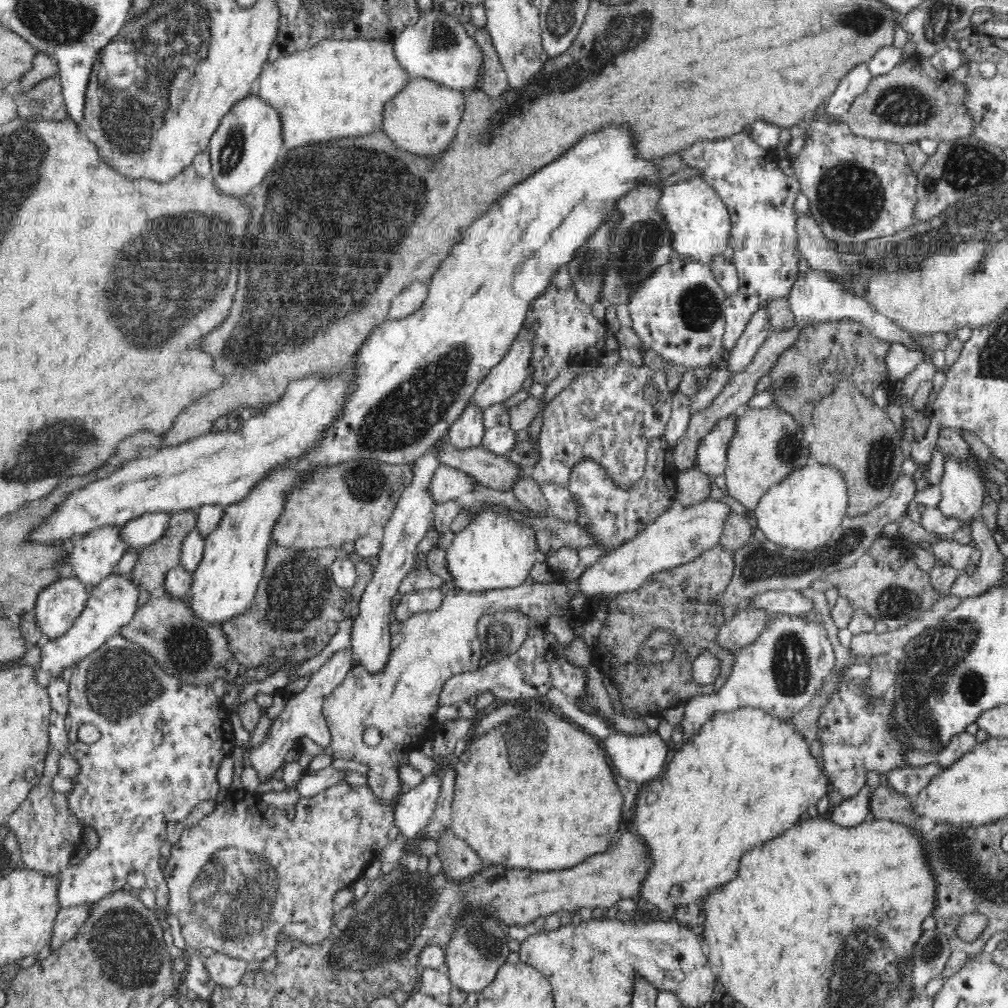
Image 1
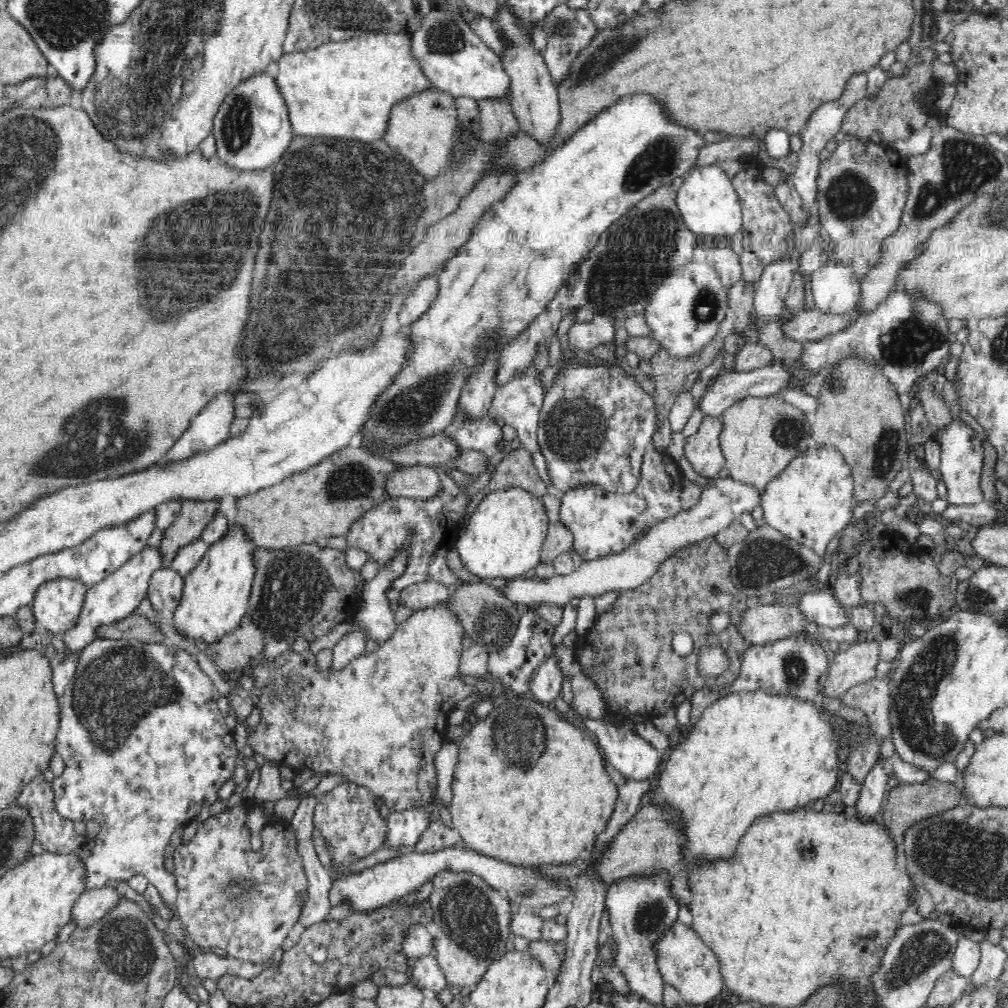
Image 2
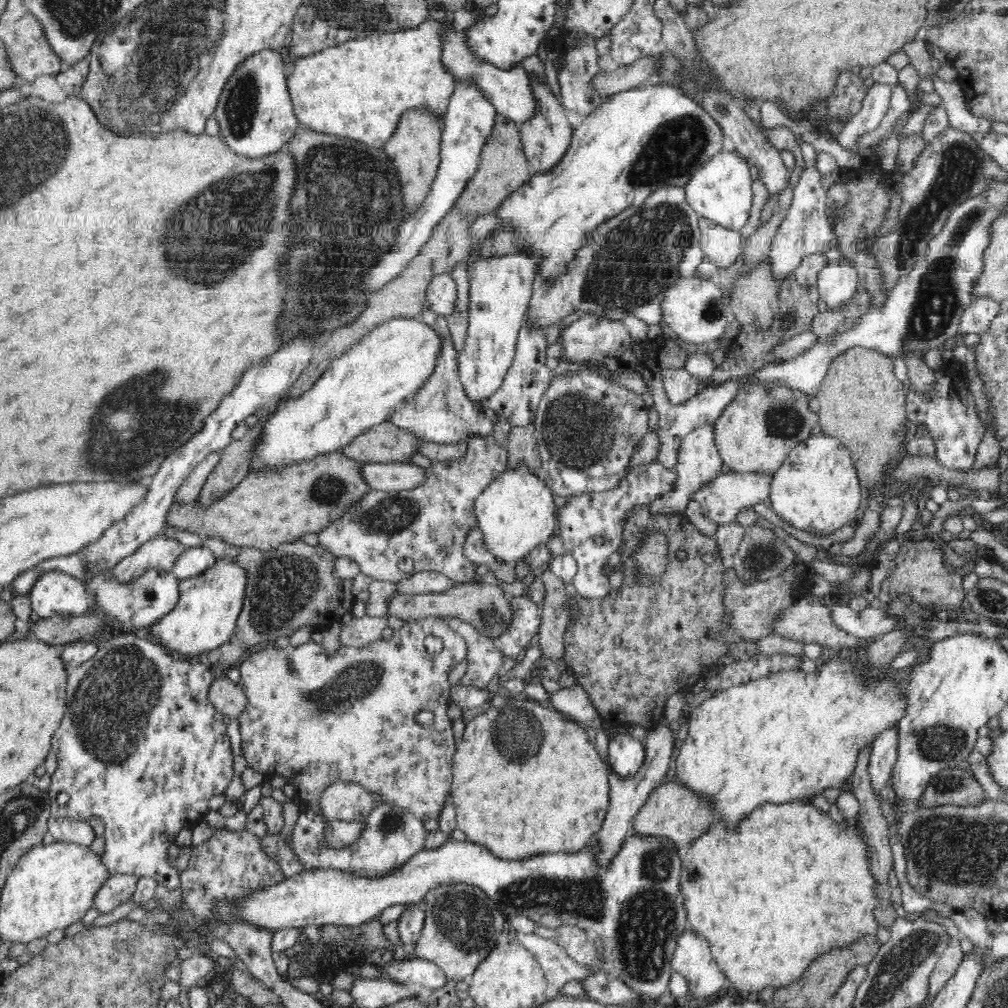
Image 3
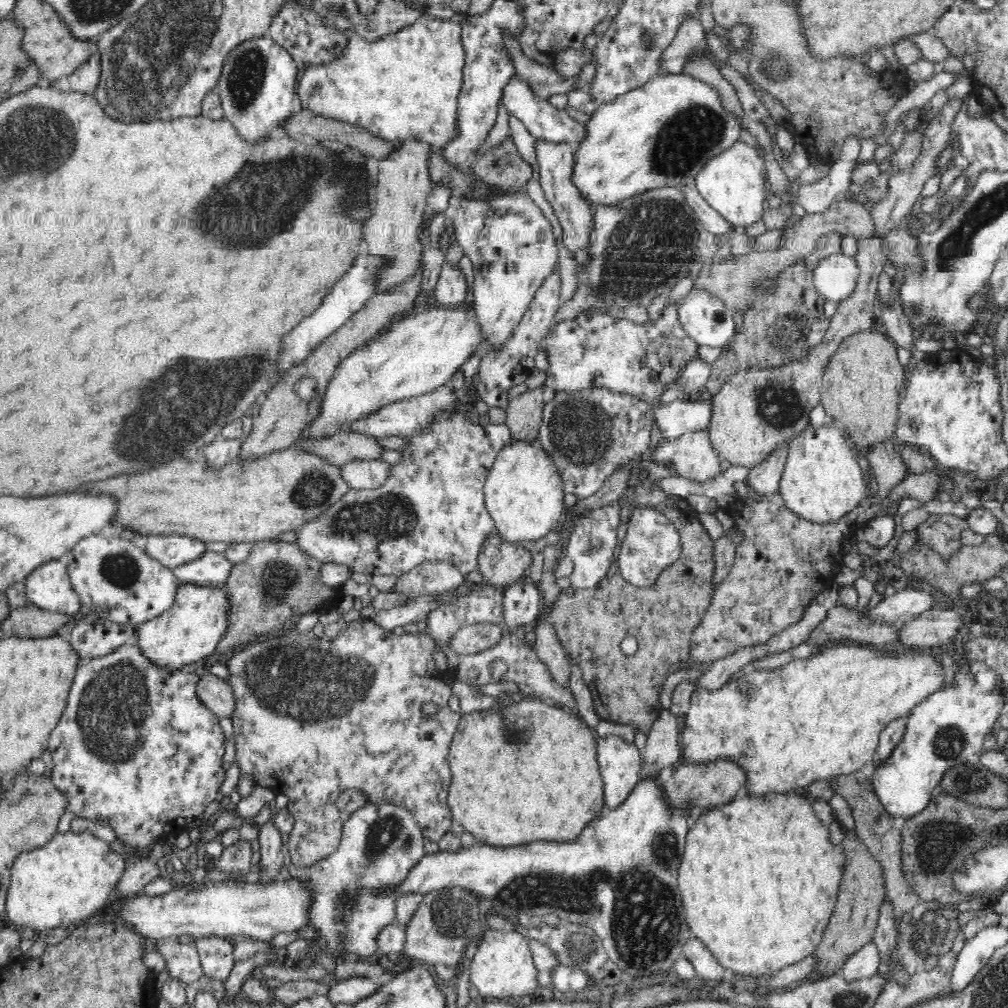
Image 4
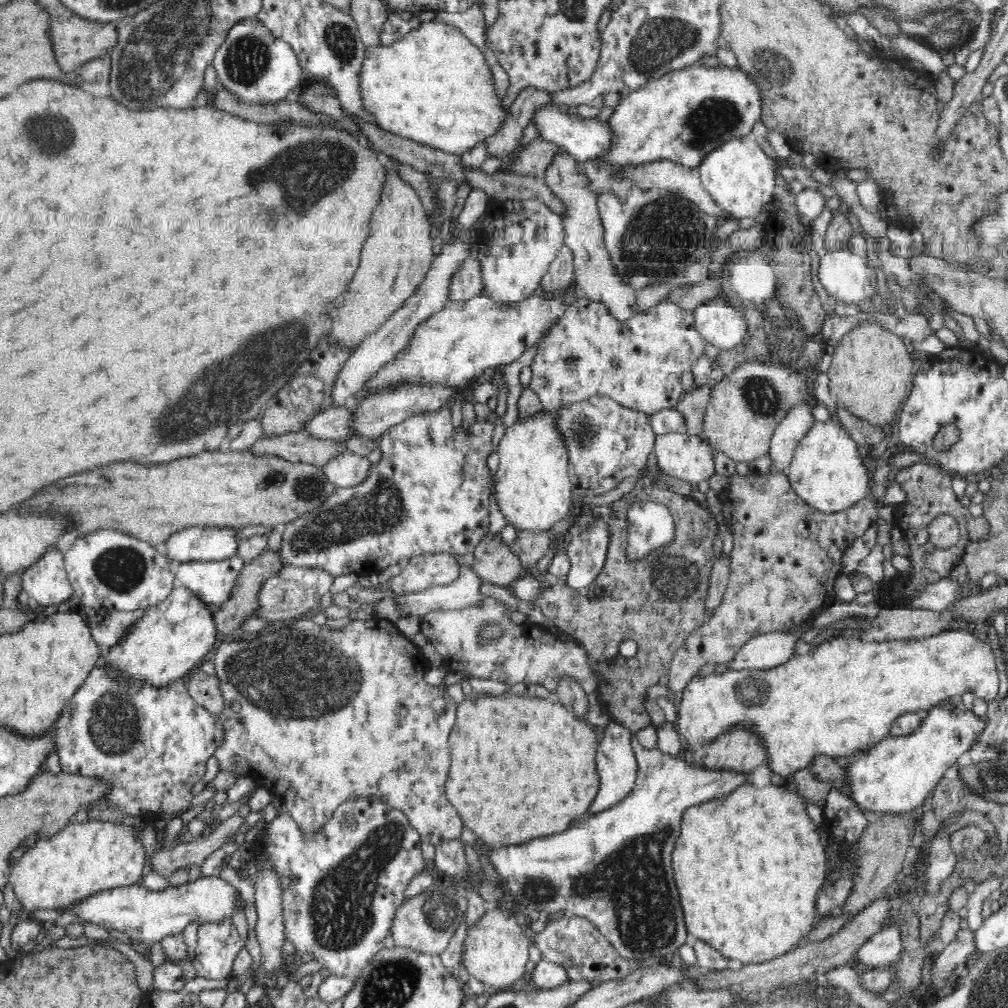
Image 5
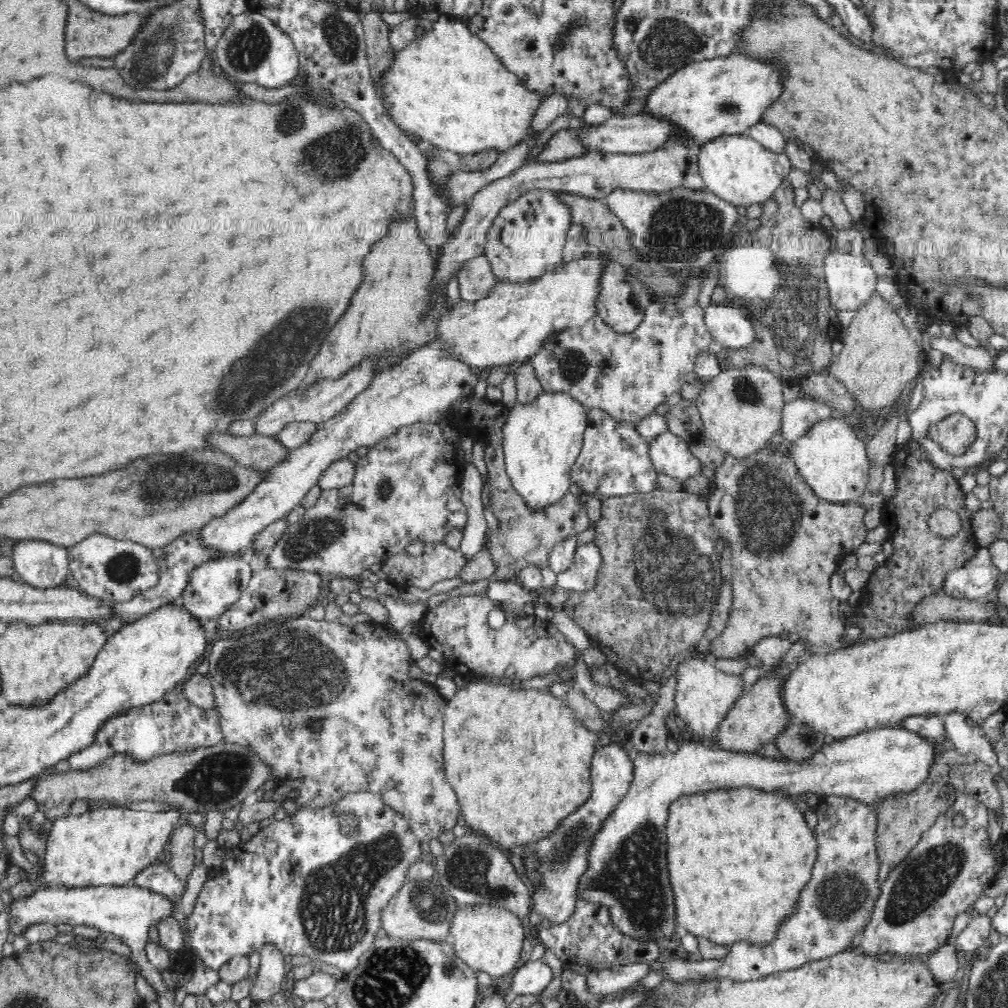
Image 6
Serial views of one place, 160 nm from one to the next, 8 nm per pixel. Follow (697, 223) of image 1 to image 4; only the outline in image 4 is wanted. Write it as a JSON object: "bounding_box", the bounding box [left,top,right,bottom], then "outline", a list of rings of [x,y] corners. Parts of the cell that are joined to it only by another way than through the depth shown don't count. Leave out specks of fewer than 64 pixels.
{"bounding_box":[694,138,768,227],"outline":[[[745,138],[710,159],[696,175],[694,184],[702,197],[733,227],[748,227],[758,222],[768,208],[766,176],[763,156]]]}

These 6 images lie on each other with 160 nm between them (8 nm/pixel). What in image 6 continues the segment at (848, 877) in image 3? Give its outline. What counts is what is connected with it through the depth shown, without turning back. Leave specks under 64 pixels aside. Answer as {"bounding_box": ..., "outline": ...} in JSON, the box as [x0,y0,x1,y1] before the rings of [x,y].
{"bounding_box":[665,787,817,945],"outline":[[[734,787],[698,791],[682,795],[668,805],[668,818],[665,824],[666,864],[669,885],[673,892],[675,906],[674,922],[680,932],[688,932],[697,937],[706,937],[718,945],[728,945],[738,939],[754,941],[758,945],[768,942],[775,933],[778,923],[794,908],[802,887],[809,881],[810,871],[817,855],[817,842],[813,831],[806,825],[804,814],[798,810],[796,799],[782,792],[764,792],[752,787]]]}

